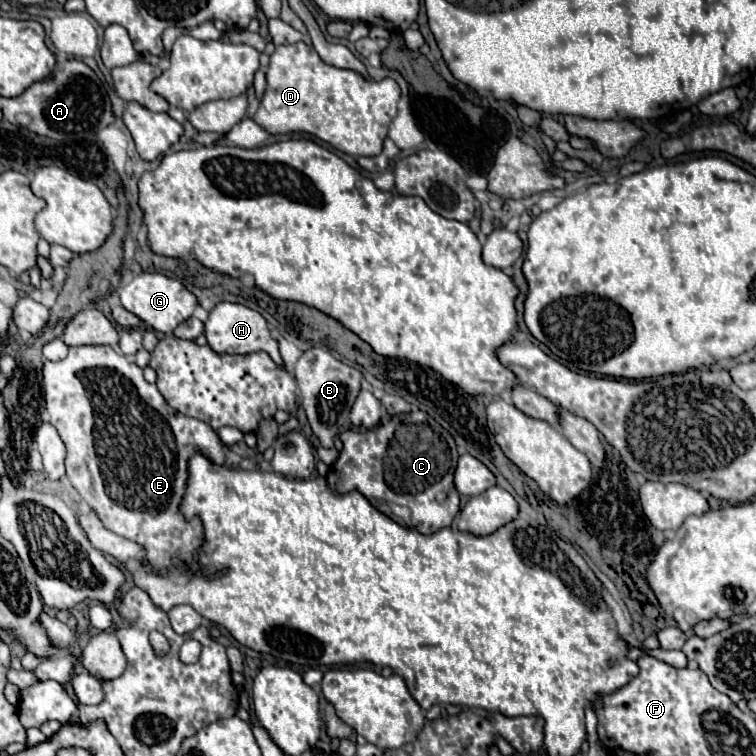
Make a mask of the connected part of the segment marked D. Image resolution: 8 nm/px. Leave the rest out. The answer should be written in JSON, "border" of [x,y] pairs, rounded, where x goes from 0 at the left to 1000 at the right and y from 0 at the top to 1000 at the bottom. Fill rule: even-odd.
{"border":[[[405,57],[368,60],[357,73],[352,120],[344,131],[336,160],[360,179],[410,176],[447,200],[495,208],[505,200],[513,165],[524,152],[529,115],[519,104],[484,107],[471,94],[431,86],[415,62]]]}

